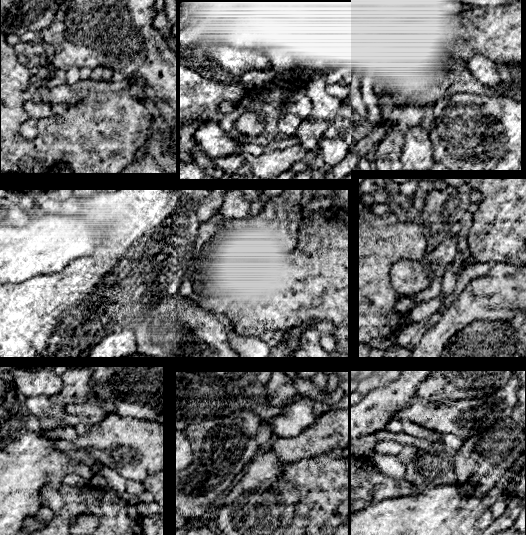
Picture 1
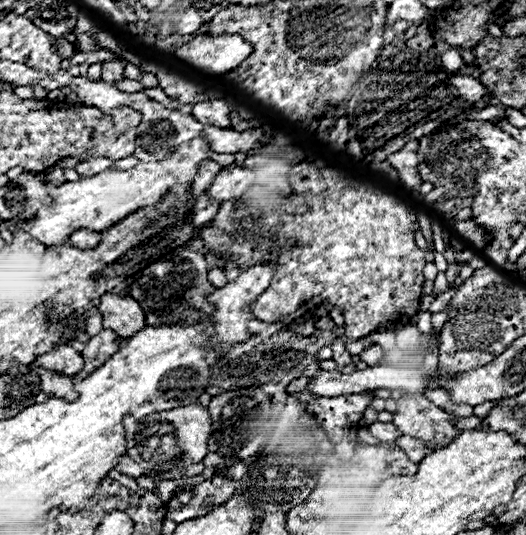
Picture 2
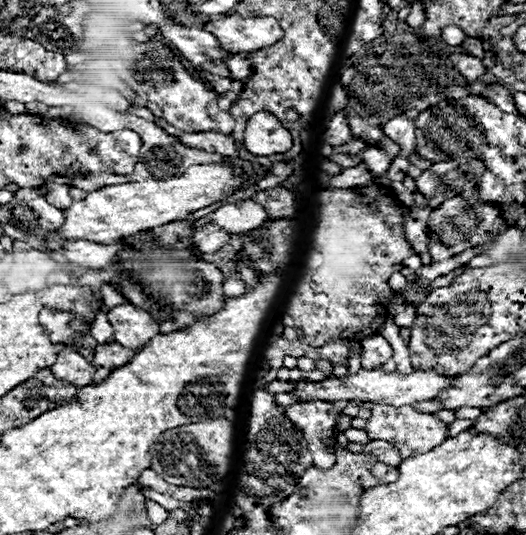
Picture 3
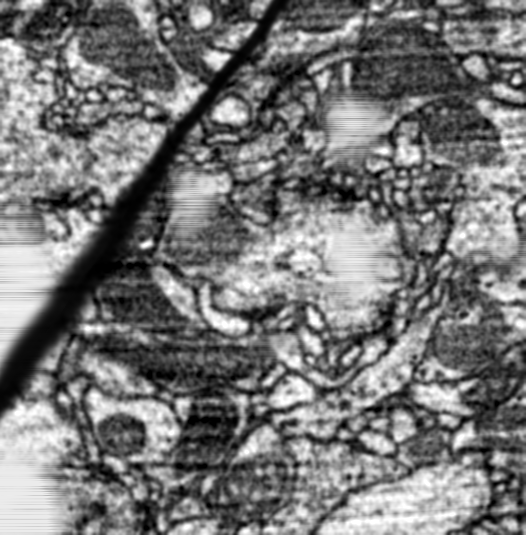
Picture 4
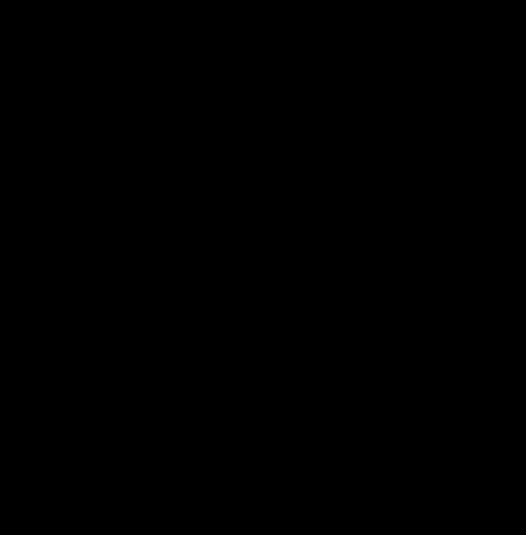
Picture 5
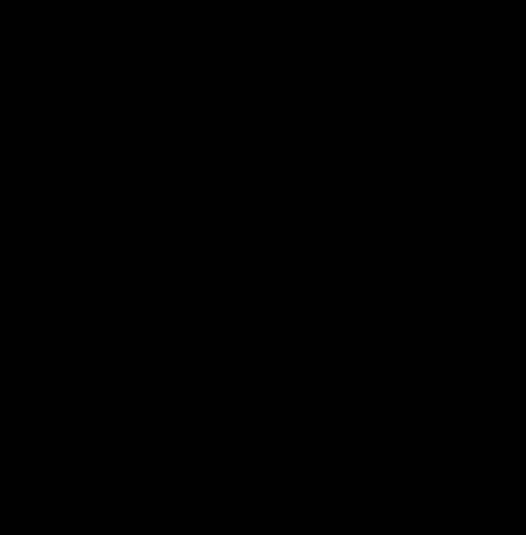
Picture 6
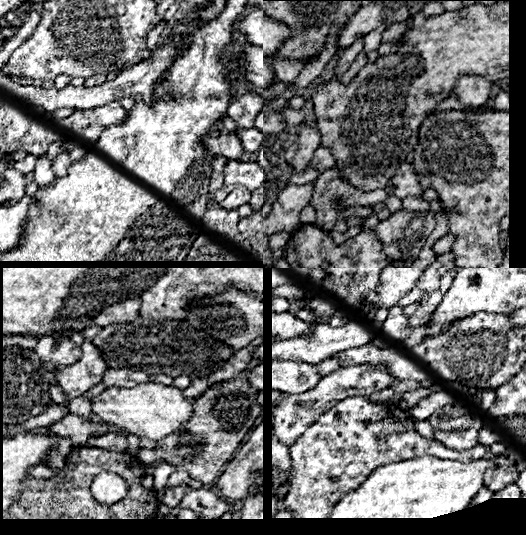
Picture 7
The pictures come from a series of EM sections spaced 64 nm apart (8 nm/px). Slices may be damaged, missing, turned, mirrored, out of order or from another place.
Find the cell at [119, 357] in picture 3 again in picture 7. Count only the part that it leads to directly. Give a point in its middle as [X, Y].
[75, 381]

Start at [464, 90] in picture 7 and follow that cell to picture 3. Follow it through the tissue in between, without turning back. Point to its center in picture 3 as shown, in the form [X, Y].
[470, 67]

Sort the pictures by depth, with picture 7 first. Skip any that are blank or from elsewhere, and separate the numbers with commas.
7, 1, 4, 2, 3

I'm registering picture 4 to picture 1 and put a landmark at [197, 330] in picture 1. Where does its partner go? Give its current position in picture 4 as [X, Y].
[168, 299]

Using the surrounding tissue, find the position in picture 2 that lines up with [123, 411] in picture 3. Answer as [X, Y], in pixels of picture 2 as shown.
[109, 400]

